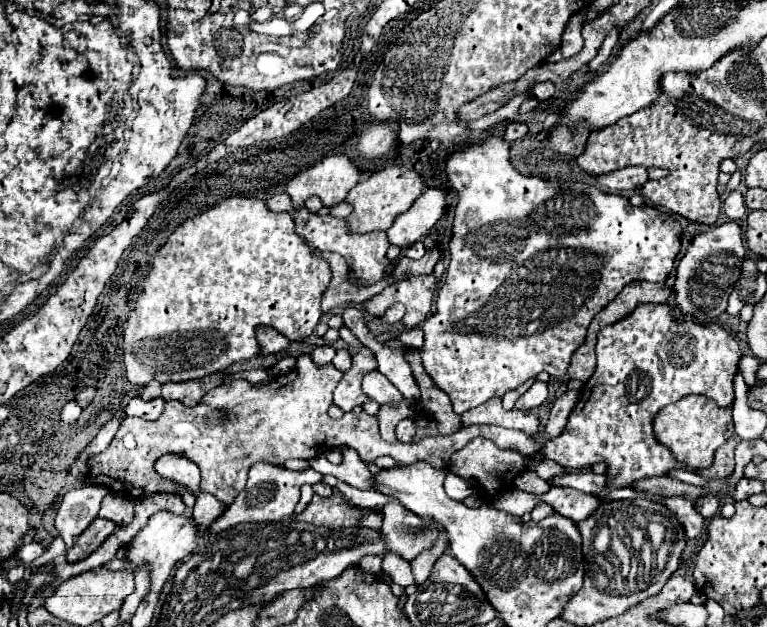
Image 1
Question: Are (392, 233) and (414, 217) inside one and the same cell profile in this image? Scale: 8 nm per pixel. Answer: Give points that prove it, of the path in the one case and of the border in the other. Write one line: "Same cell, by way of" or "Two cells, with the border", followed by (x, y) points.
Same cell, by way of (402, 223)

